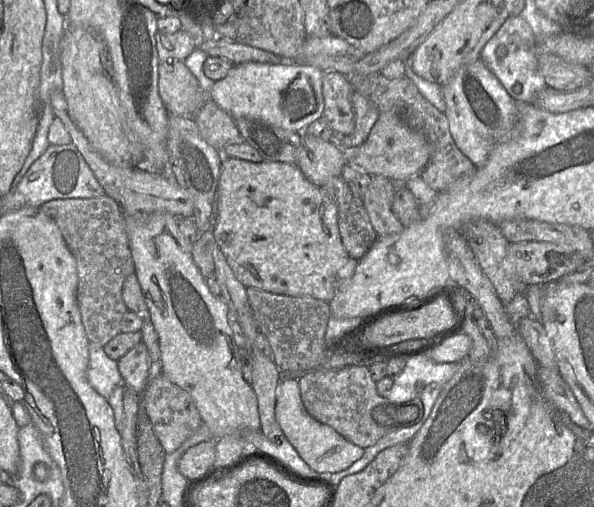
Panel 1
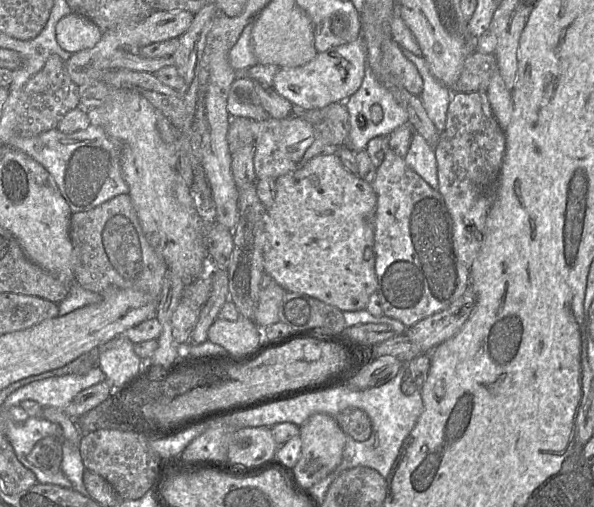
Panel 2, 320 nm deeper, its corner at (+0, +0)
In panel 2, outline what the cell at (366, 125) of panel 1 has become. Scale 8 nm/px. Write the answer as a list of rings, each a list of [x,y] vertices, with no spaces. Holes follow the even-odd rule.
[[[414,130],[405,163],[421,176],[432,188],[438,187],[437,160],[434,147]]]

